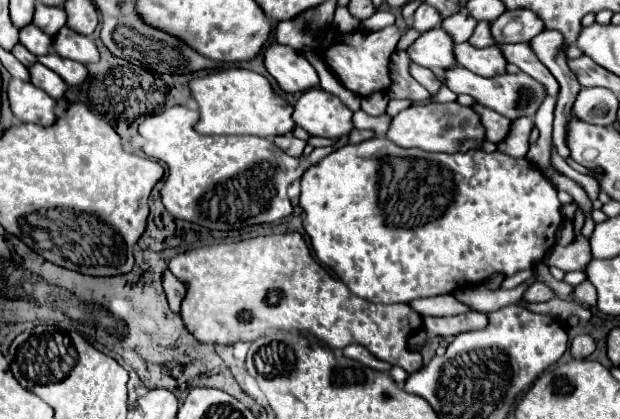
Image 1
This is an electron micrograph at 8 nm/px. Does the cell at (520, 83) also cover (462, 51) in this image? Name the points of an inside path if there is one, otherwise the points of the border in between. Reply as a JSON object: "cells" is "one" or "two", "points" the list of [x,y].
{"cells":"two","points":[[457,65],[463,66],[470,70],[470,72],[479,74],[484,78],[493,78],[500,74],[505,74],[507,71]]}

